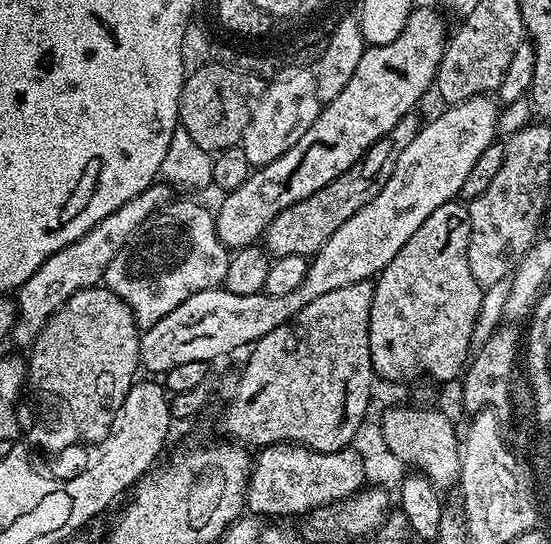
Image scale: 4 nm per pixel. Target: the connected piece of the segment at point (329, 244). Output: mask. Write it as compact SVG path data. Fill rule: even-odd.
M480 95L446 106L444 110L442 115L426 122L417 132L415 141L403 149L387 185L383 185L375 200L349 217L310 260L299 289L291 289L282 296L264 293L239 296L221 287L195 293L195 297L187 297L179 309L171 309L163 321L155 321L155 325L141 331L141 367L161 377L175 369L175 365L187 361L212 364L213 359L221 359L240 347L248 348L256 343L260 336L297 316L299 309L311 305L315 297L356 281L376 278L391 257L407 245L411 233L415 233L439 205L454 202L460 196L467 173L471 173L475 161L483 157L483 149L497 139L499 103L496 98Z

